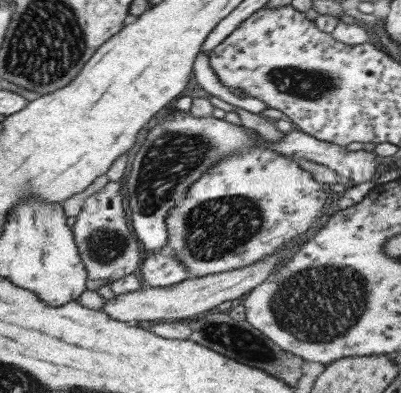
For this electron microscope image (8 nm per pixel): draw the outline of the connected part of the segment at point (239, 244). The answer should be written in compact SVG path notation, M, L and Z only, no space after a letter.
M268 147L234 152L210 168L191 186L187 199L169 212L169 248L186 264L192 277L253 265L295 242L324 216L323 186L297 160Z

